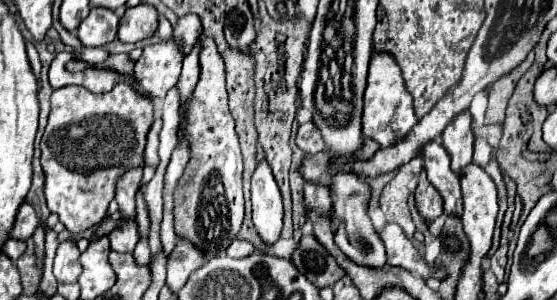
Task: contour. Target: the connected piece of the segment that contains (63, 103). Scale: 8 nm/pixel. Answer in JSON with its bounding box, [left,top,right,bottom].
[40,82,154,232]

